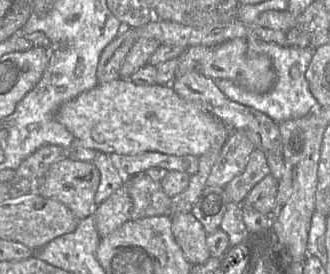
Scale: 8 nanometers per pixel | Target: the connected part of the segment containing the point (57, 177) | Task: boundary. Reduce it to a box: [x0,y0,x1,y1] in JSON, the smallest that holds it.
[39,156,100,220]

